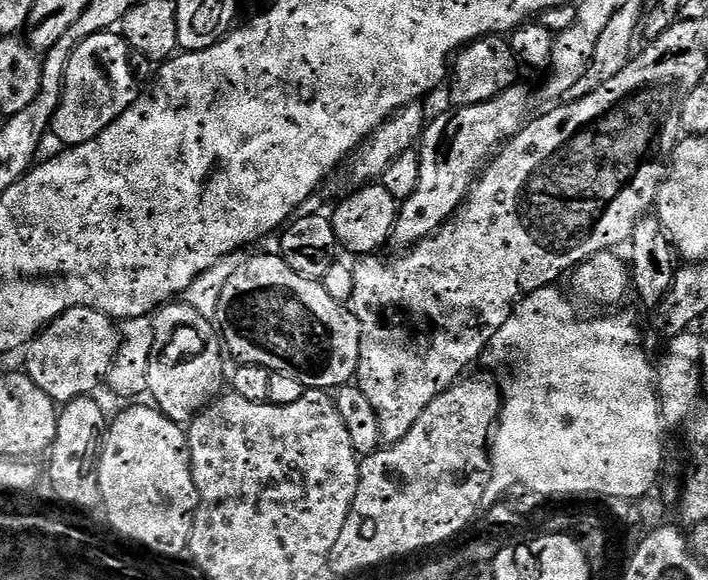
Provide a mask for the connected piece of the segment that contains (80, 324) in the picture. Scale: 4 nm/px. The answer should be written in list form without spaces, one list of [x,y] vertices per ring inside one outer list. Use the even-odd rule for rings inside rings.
[[[71,308],[66,310],[56,320],[51,320],[43,330],[27,345],[28,361],[22,365],[23,371],[43,390],[52,401],[63,406],[83,396],[91,396],[97,390],[99,384],[107,381],[111,368],[115,366],[115,360],[120,350],[120,329],[117,321],[111,316],[102,314],[93,308]]]

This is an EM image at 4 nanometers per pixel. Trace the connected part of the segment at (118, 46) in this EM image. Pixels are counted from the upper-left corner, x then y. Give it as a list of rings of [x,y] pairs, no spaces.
[[[112,30],[94,34],[76,47],[66,66],[64,93],[60,96],[60,105],[50,129],[51,135],[61,140],[61,145],[90,142],[135,102],[138,85],[132,76],[129,51],[123,35]]]

